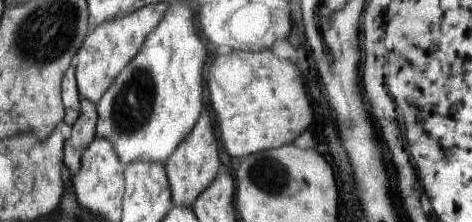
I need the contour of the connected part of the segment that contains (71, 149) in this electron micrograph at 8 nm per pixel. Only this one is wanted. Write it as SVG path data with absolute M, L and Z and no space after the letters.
M87 98L80 99L80 116L72 125L71 136L69 136L67 145L63 148L63 164L71 171L73 176L79 170L83 150L96 136L98 120L96 105Z

